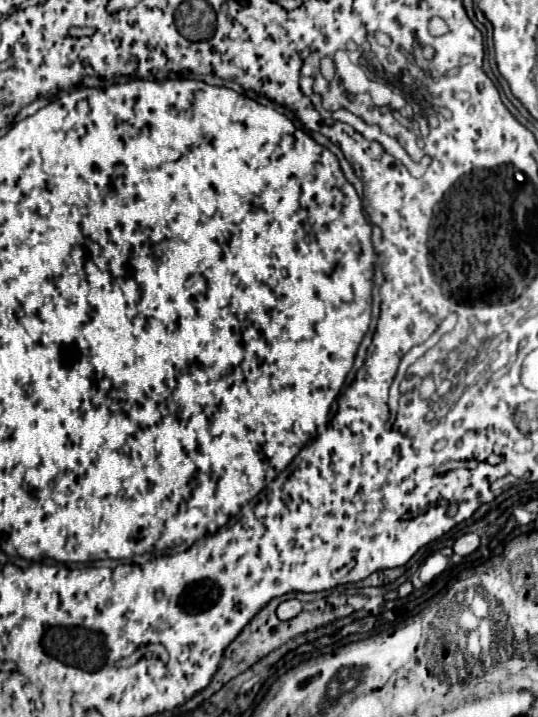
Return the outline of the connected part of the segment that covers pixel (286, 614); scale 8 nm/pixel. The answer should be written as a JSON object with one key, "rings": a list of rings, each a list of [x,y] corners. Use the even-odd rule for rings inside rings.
{"rings":[[[289,599],[277,607],[277,617],[287,621],[287,619],[293,619],[295,615],[299,615],[299,611],[301,611],[301,603],[297,599]]]}

